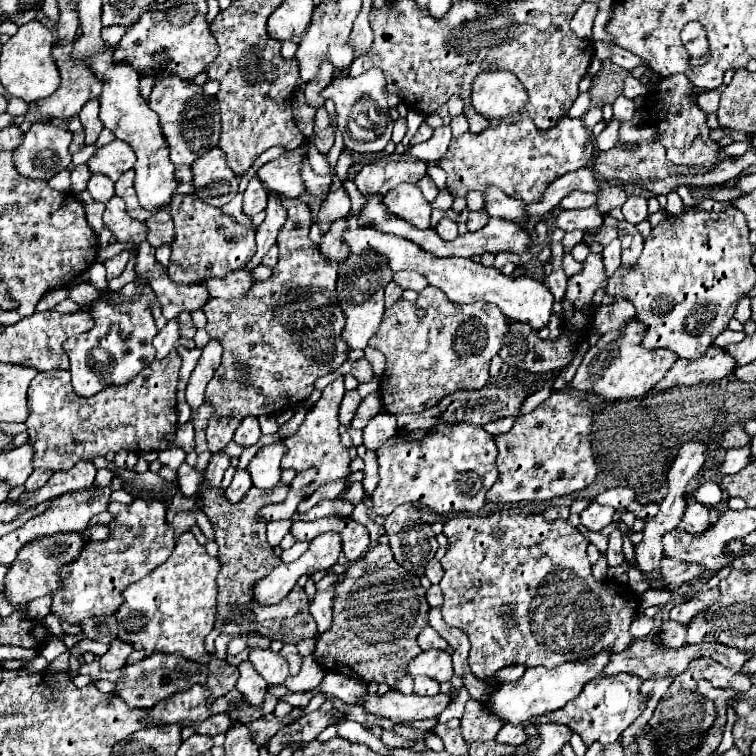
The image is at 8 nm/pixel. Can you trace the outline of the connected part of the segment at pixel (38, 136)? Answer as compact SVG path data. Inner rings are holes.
M36 122L14 150L14 164L22 176L48 180L72 162L72 156L68 154L70 142L70 130L50 122Z

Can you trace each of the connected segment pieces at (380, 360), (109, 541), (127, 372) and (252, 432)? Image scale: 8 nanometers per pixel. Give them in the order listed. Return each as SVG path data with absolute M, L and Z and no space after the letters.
M370 346L364 352L366 352L366 360L370 360L370 364L372 364L374 374L380 376L384 372L384 356L382 356L382 352L378 352L376 348L370 348Z
M136 498L132 504L110 502L108 512L114 520L108 524L108 538L102 542L88 540L80 556L62 566L62 586L52 594L52 614L58 620L80 624L84 618L102 618L118 612L122 604L122 588L146 576L162 564L174 548L174 530L166 522L166 502L160 498Z
M142 280L136 282L140 294L126 298L120 304L108 300L96 300L88 306L88 314L94 320L94 328L86 334L68 338L62 348L70 358L72 386L78 396L94 396L112 384L130 382L144 366L154 360L152 338L158 334L152 316L152 302L156 302L154 292Z
M244 418L242 422L240 422L240 426L236 428L236 432L234 432L234 442L236 444L240 444L240 446L252 446L252 444L256 444L258 442L258 438L260 438L260 426L258 426L258 418Z

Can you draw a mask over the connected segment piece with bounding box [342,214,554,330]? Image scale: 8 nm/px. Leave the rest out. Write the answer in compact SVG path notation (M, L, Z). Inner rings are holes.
M354 214L346 216L346 230L342 232L342 242L352 250L352 254L362 254L366 250L372 250L372 252L380 254L382 258L386 258L390 270L394 270L394 272L396 270L416 270L416 272L420 272L428 280L430 286L440 288L456 304L472 304L472 302L478 302L478 300L492 302L504 312L504 316L508 316L512 320L530 322L530 326L534 330L540 330L542 326L548 324L552 304L554 304L554 296L550 294L550 290L544 284L540 284L538 280L534 280L526 274L522 274L518 278L512 278L512 276L502 274L494 266L484 266L468 258L436 258L436 256L430 256L406 238L386 236L382 232L374 232L372 228L360 226L358 218Z

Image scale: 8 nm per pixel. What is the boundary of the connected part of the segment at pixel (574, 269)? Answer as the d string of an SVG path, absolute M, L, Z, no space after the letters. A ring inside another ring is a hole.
M564 254L564 258L562 258L562 268L564 268L566 276L574 276L574 274L578 274L578 272L582 270L582 264L576 262L570 254Z

